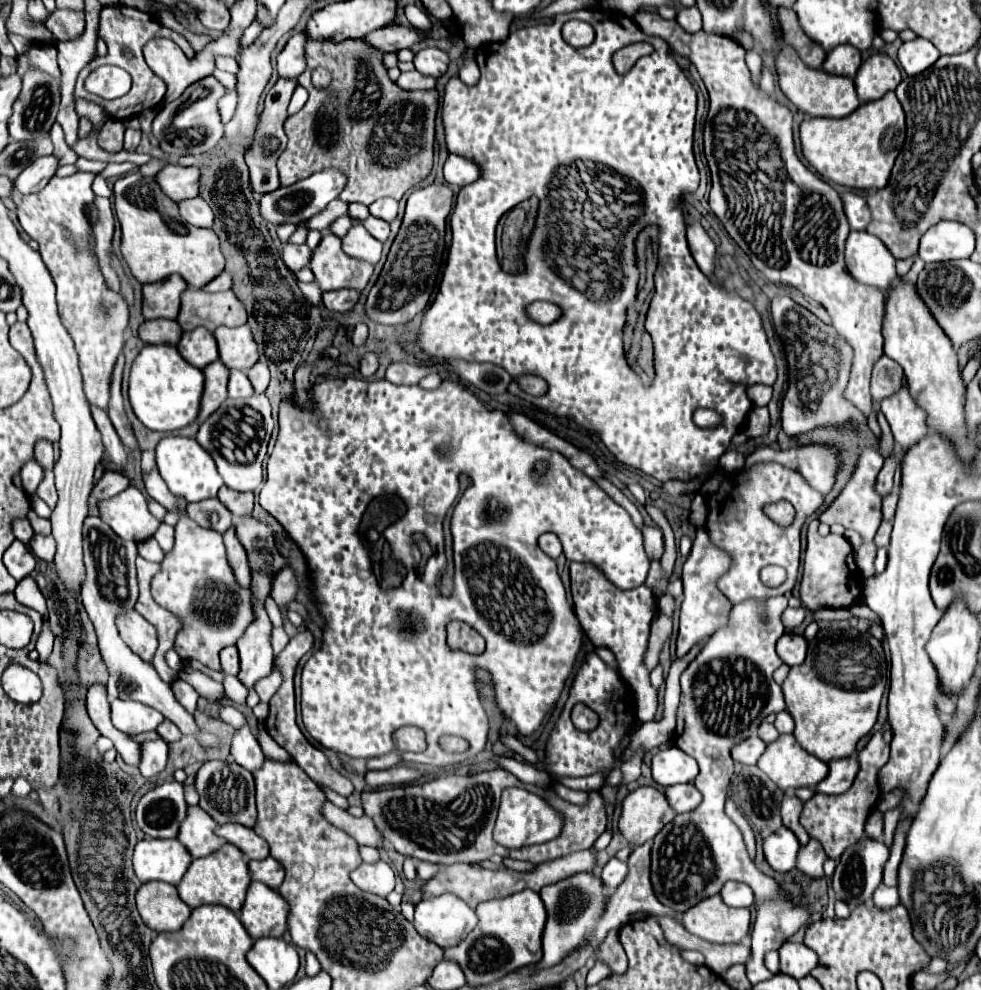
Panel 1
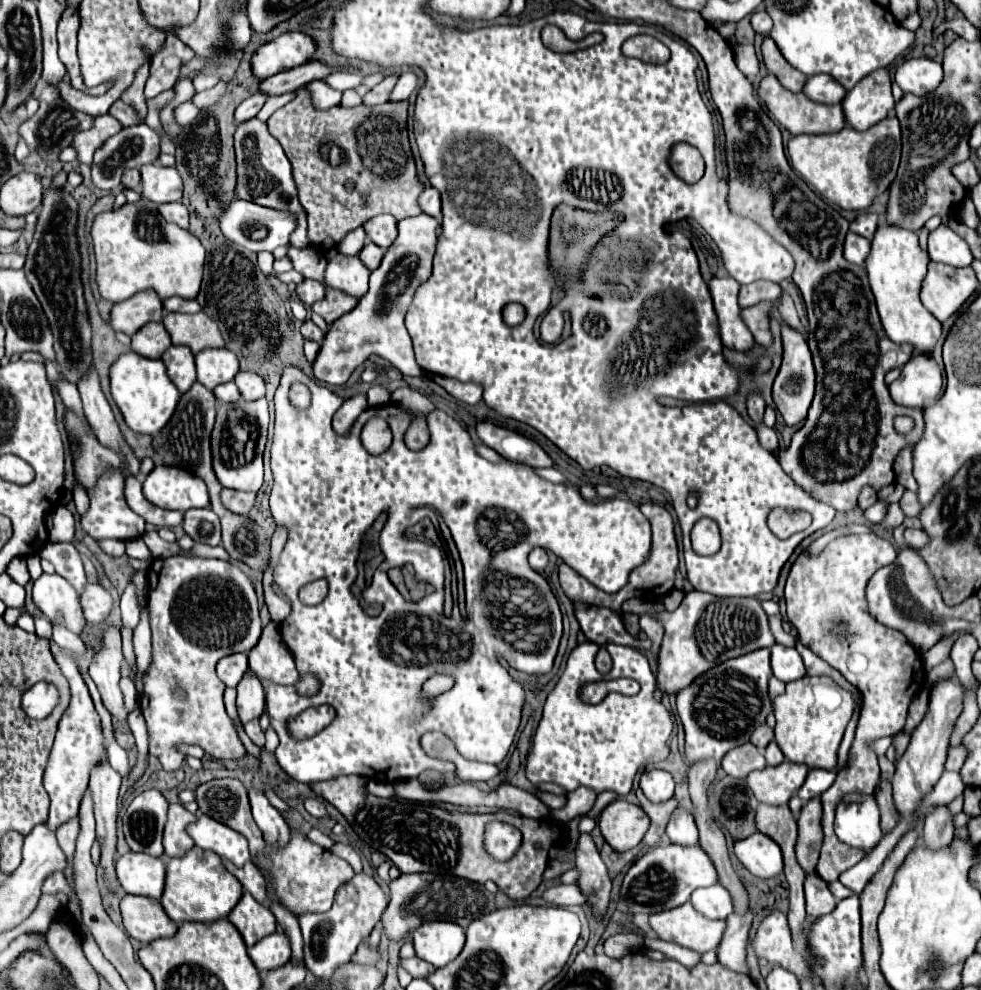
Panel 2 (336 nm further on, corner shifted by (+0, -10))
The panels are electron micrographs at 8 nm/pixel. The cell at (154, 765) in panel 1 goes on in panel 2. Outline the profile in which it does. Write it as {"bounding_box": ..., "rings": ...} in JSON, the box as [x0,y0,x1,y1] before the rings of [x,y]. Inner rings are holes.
{"bounding_box":[89,626,127,720],"rings":[[[107,626],[103,632],[101,648],[95,652],[93,662],[89,666],[89,674],[93,682],[97,684],[97,690],[101,694],[101,700],[105,708],[111,712],[111,716],[125,720],[127,712],[123,710],[123,700],[119,692],[119,668],[123,662],[121,652],[121,634],[117,626]]]}

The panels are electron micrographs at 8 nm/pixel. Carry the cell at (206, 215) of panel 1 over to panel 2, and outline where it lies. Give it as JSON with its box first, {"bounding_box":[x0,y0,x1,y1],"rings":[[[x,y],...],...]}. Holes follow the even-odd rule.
{"bounding_box":[157,202,189,228],"rings":[[[171,202],[171,204],[159,204],[157,208],[161,212],[161,216],[167,222],[173,222],[181,228],[189,228],[189,212],[181,202]]]}

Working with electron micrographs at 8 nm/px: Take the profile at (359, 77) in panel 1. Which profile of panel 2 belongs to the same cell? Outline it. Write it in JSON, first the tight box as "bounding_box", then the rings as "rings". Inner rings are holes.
{"bounding_box":[267,88,425,254],"rings":[[[301,88],[301,94],[293,102],[279,108],[267,120],[269,132],[279,140],[293,166],[293,176],[299,188],[299,200],[307,212],[309,246],[317,254],[325,254],[329,248],[335,248],[347,232],[363,226],[373,216],[393,214],[397,220],[403,220],[421,214],[421,210],[417,208],[417,198],[425,190],[425,186],[417,180],[415,162],[409,148],[407,106],[409,102],[403,100],[403,102],[385,102],[381,106],[365,106],[365,104],[355,108],[335,106],[319,112],[311,106],[307,90]],[[347,180],[353,180],[357,184],[355,190],[349,192],[343,188]]]}

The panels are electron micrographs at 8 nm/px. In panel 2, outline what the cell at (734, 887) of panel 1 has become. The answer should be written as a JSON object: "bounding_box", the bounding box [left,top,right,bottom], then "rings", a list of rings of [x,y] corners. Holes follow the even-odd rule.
{"bounding_box":[689,884,733,920],"rings":[[[713,884],[713,886],[707,886],[707,888],[697,888],[691,894],[689,902],[705,918],[725,920],[733,912],[731,896],[729,896],[729,892],[725,888],[721,888],[721,884]]]}

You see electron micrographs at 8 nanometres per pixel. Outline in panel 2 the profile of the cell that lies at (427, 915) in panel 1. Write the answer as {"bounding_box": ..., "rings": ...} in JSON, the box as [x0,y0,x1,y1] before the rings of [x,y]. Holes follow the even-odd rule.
{"bounding_box":[413,922,465,968],"rings":[[[429,922],[421,924],[413,932],[415,952],[421,960],[441,968],[461,954],[465,944],[465,930],[453,922]]]}

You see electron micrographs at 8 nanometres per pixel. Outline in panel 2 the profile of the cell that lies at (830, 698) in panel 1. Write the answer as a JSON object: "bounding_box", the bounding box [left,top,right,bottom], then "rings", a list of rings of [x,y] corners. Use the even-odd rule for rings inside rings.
{"bounding_box":[773,676,853,770],"rings":[[[803,676],[787,684],[787,690],[773,700],[773,708],[777,718],[775,742],[785,758],[809,768],[835,770],[837,748],[853,714],[853,696],[829,676]]]}

